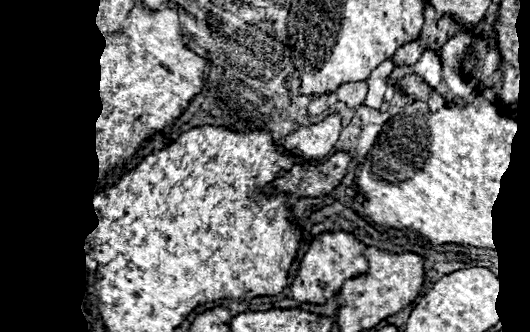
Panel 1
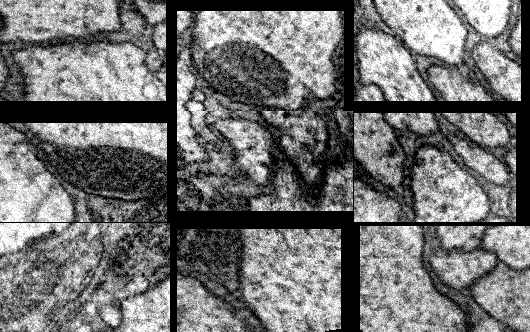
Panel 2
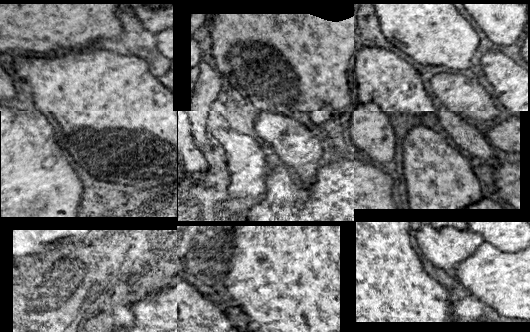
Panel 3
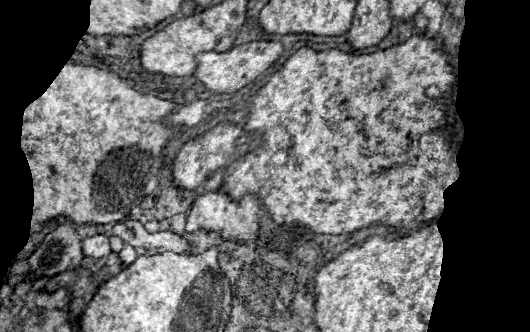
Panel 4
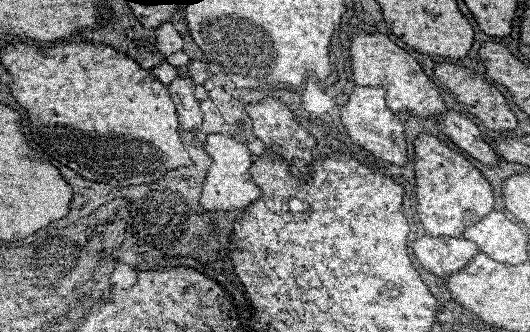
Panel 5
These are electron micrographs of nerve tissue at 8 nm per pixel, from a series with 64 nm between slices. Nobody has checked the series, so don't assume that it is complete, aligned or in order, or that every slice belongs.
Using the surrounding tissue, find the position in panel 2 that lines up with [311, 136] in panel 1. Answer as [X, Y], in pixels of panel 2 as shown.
[253, 150]

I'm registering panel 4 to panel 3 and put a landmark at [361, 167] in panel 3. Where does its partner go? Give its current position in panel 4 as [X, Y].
[283, 75]

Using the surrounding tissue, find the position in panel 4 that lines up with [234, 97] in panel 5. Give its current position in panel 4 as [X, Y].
[157, 201]

